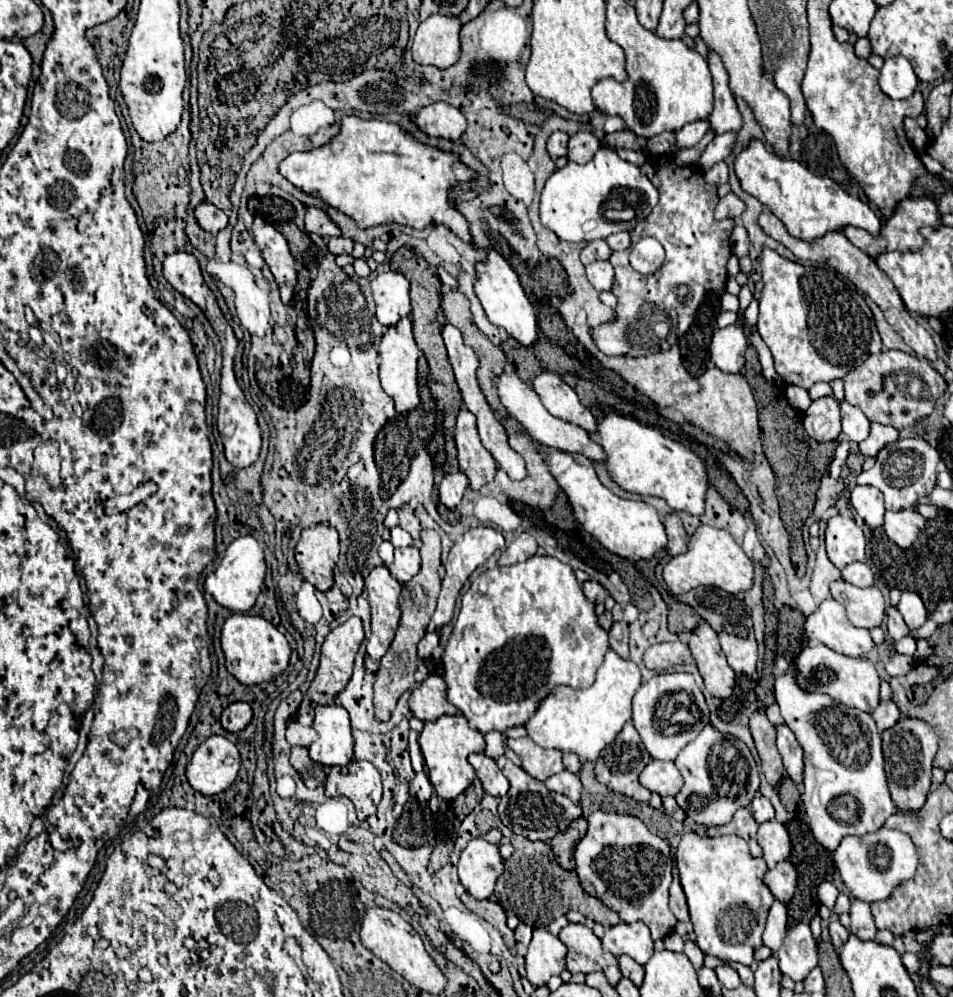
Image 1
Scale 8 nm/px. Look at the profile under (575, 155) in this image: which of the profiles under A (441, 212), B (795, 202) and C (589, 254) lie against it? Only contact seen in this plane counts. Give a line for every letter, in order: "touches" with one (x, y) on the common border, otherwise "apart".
A: apart
B: apart
C: apart

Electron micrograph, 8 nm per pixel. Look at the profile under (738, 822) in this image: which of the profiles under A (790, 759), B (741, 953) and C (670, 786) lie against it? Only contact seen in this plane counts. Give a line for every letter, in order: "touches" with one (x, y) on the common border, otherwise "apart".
A: apart
B: touches (737, 836)
C: apart

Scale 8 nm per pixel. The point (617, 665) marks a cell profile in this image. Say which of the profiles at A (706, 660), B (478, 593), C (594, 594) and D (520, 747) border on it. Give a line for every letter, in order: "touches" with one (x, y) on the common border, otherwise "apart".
A: apart
B: touches (569, 686)
C: apart
D: touches (543, 746)

